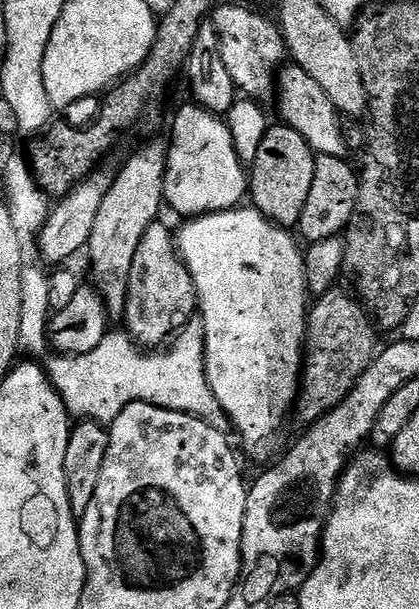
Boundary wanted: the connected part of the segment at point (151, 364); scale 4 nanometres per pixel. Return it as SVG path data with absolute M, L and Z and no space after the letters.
M193 317L172 339L168 348L156 352L146 352L128 333L120 333L106 333L100 346L86 354L53 352L49 359L44 359L49 382L57 390L69 415L77 420L112 424L127 404L146 402L202 418L217 430L230 429L229 417L223 412L219 400L215 400L215 392L211 392L211 384L207 380L205 329L200 317Z

